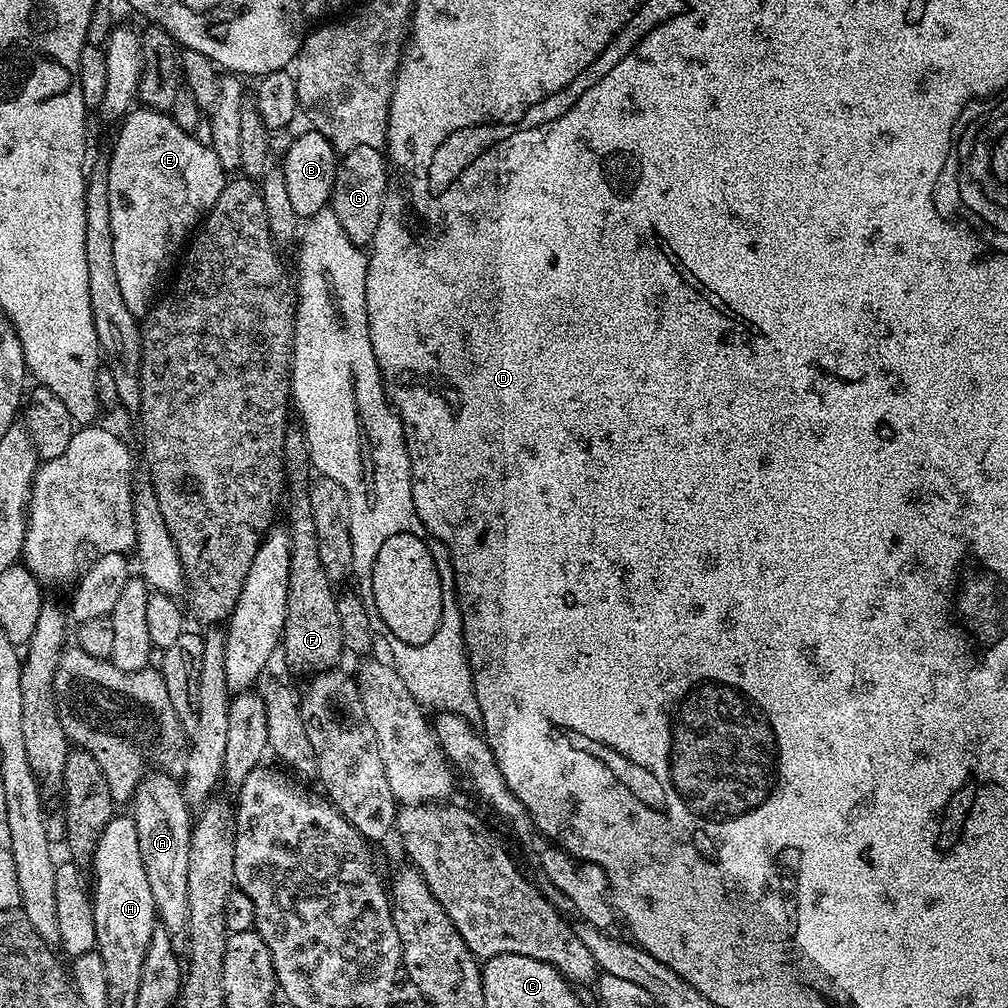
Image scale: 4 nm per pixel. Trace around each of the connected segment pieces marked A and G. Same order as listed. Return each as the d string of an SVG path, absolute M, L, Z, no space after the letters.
M151 773L136 788L130 815L138 830L138 850L145 867L146 880L154 897L157 919L174 940L183 939L189 926L189 848L192 837L192 813L183 791L162 774Z
M357 146L339 157L330 206L334 210L334 218L338 218L342 230L346 230L346 238L350 238L354 246L367 249L372 243L378 230L378 218L382 218L382 202L388 189L389 175L385 153L374 146Z

